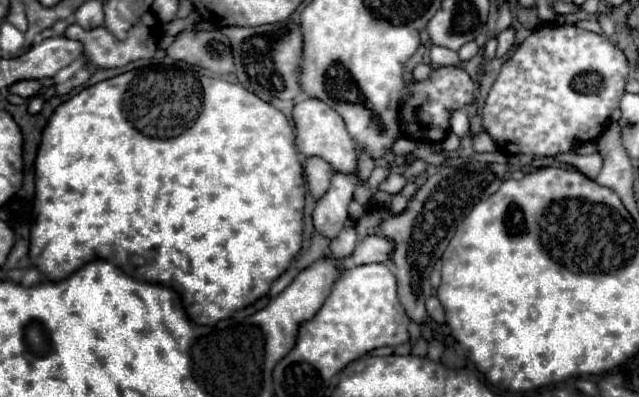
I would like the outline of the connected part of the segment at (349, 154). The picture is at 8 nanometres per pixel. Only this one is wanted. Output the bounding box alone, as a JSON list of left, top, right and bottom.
[293,97,357,171]

